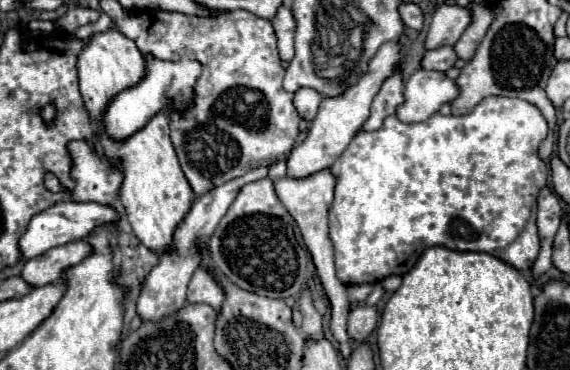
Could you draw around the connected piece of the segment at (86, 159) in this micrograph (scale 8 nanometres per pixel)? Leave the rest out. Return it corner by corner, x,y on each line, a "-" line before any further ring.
95,134
95,140
75,140
67,144
67,150
71,156
71,180
75,182
75,186
69,190
69,198
73,202
97,202
105,206
115,206
119,188
123,182
123,172
121,172
119,160
111,162
109,158
105,158
105,154
101,154
95,148
95,142
99,144
99,140
101,136

